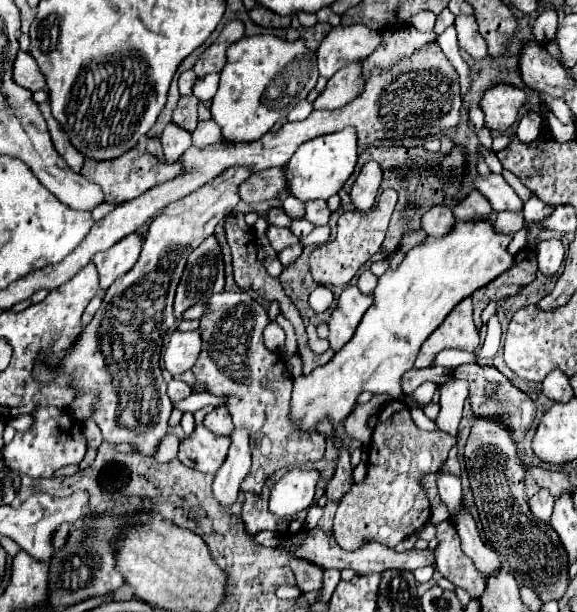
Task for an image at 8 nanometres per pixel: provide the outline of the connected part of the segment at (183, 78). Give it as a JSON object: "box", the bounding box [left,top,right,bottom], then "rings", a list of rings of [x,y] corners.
{"box":[178,69,196,95],"rings":[[[186,69],[186,71],[180,75],[180,79],[178,79],[180,95],[190,95],[190,93],[192,93],[190,87],[194,85],[194,81],[196,81],[196,73],[194,73],[192,69]]]}

